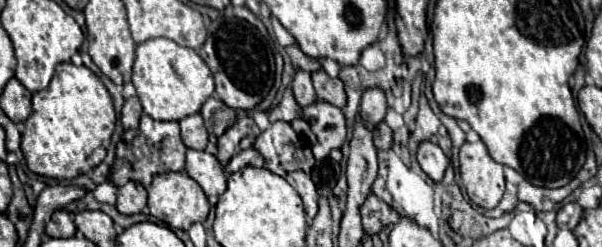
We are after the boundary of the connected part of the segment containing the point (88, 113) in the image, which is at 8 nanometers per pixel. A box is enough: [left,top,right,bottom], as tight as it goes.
[22,62,116,180]

